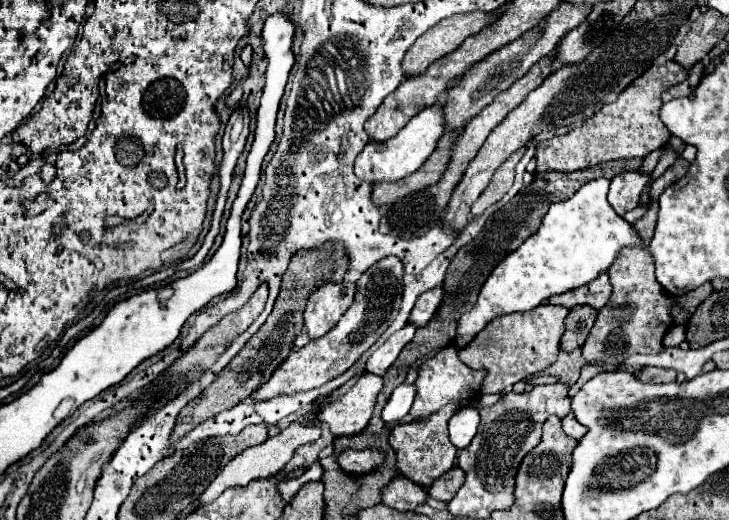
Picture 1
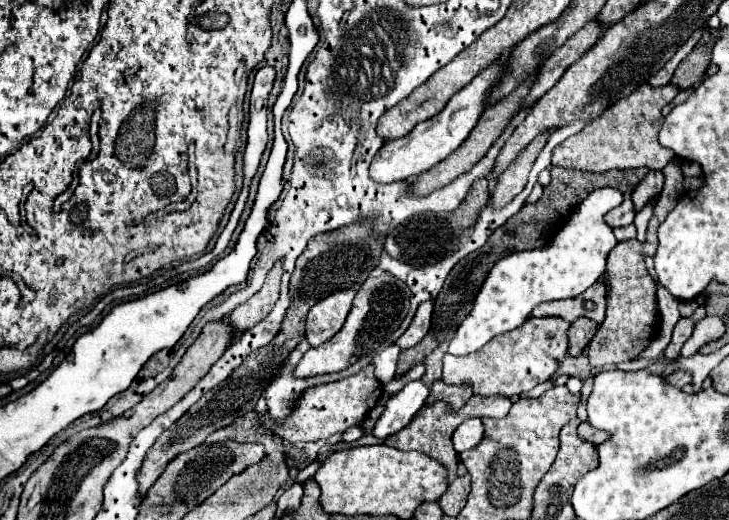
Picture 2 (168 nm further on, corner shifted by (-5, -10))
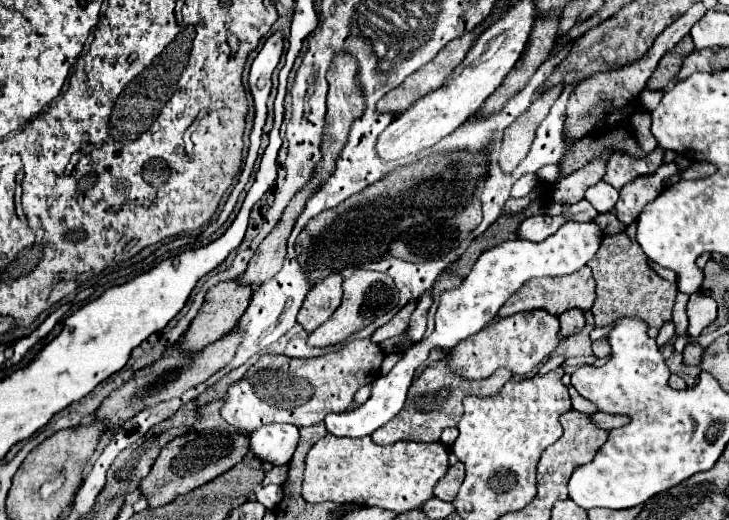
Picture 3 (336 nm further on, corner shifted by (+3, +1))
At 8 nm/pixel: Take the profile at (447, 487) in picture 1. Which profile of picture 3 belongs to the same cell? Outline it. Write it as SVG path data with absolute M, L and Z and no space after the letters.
M457 462L455 466L451 466L447 470L447 474L437 482L435 486L435 496L443 502L453 502L457 492L459 492L459 486L463 484L463 478L465 478L465 470L463 470L463 464Z

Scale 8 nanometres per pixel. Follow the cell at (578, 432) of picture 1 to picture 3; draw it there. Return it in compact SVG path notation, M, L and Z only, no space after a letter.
M597 412L591 416L591 420L603 428L603 430L613 430L613 428L621 428L629 422L627 416L621 416L621 414L605 414L605 412Z

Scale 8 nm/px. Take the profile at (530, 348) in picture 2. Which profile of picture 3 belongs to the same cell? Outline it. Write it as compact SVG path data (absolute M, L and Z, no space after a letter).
M531 310L513 314L509 318L499 318L493 324L487 324L479 334L473 334L469 340L457 344L449 350L449 366L459 370L467 380L481 380L491 376L497 368L505 366L513 374L521 376L533 370L545 356L549 356L559 344L559 320L545 310Z

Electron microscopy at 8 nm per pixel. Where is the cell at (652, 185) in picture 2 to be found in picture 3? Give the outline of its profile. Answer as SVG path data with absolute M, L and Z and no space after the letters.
M675 162L661 165L651 176L647 178L635 178L633 182L625 184L619 192L619 202L615 206L615 216L621 224L629 226L637 220L639 212L649 204L657 194L663 190L663 182L678 172Z

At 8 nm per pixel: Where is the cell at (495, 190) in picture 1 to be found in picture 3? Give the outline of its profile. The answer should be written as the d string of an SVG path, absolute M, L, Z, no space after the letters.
M557 84L557 86L541 92L531 102L531 106L511 126L505 128L501 152L499 152L499 164L505 172L511 172L527 156L527 152L535 140L535 130L539 128L543 118L549 114L551 104L559 98L561 90L563 90L563 84Z

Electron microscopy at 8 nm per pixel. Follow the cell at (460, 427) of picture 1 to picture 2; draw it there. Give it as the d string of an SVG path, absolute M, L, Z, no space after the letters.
M467 419L453 433L453 445L455 445L457 453L463 453L463 451L477 447L481 443L481 439L483 439L481 419Z

